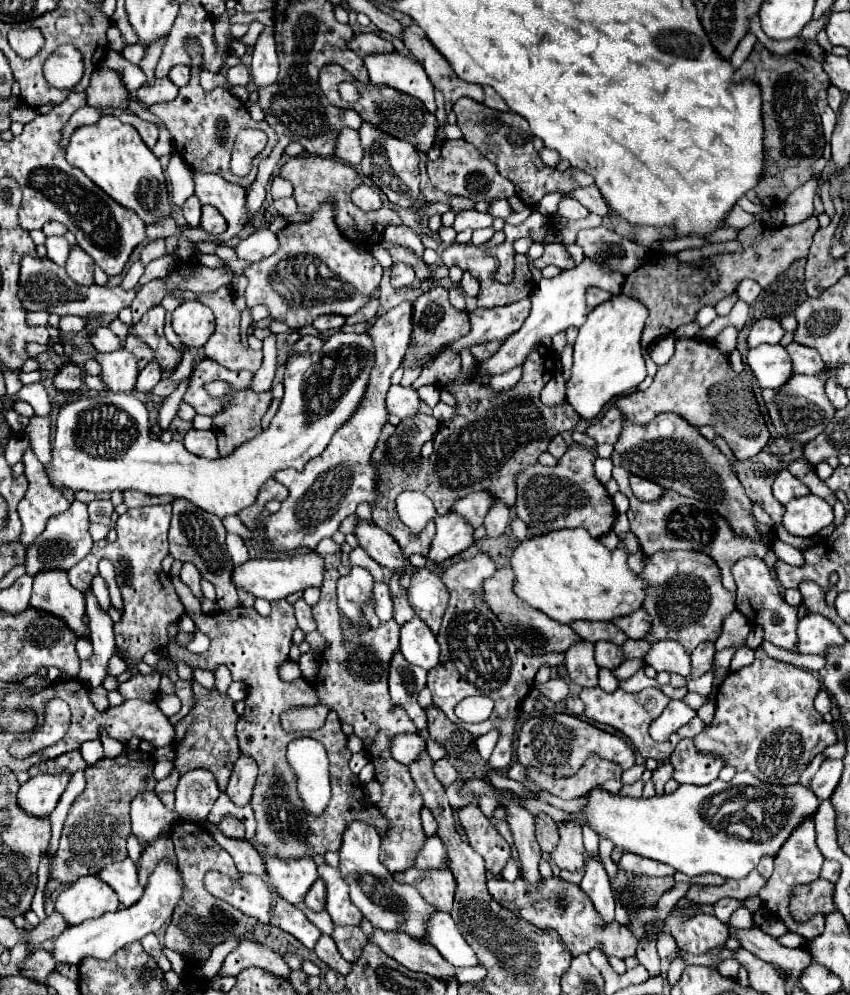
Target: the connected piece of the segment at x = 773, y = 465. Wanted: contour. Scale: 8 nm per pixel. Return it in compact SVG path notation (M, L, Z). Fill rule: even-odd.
M759 453L749 461L735 461L733 471L737 473L745 493L751 501L761 503L761 507L771 515L775 523L781 523L785 507L773 497L771 485L773 477L779 473L777 467L785 467L787 461L783 457L773 457L769 453Z

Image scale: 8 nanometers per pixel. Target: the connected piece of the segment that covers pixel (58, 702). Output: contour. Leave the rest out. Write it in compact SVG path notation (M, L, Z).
M52 699L45 704L45 723L37 727L27 739L19 739L11 745L11 755L27 757L57 743L71 723L70 708L61 699Z

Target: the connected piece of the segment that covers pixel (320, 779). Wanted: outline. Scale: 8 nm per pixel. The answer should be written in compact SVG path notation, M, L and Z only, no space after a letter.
M311 737L293 739L287 761L297 775L297 791L309 813L323 813L331 799L329 760L323 744Z

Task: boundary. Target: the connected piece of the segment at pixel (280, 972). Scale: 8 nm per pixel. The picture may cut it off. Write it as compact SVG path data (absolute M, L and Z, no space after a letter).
M243 939L237 945L237 949L231 951L225 957L225 961L223 961L217 977L227 977L227 975L235 977L237 973L241 973L247 967L265 969L267 973L277 975L281 979L287 979L289 973L291 973L291 969L287 967L287 963L277 953L273 953L267 945L259 945L259 943Z

